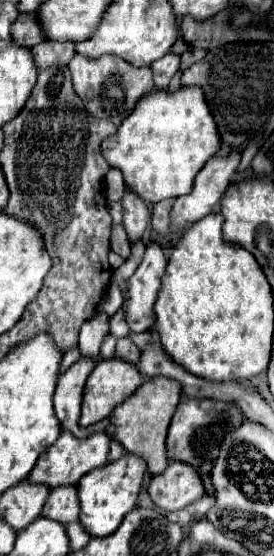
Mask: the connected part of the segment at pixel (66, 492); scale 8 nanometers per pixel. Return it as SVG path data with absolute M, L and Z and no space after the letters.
M62 486L54 488L42 508L42 516L70 524L78 520L78 488Z

